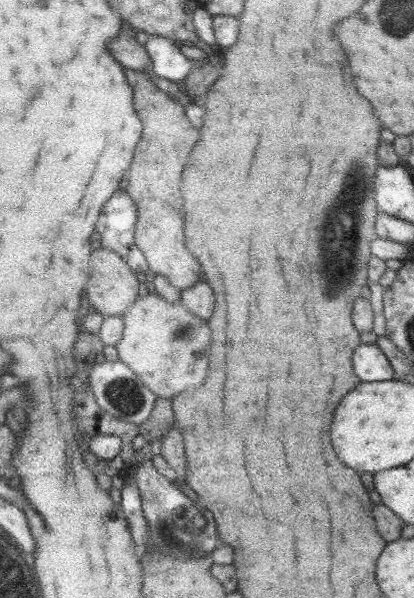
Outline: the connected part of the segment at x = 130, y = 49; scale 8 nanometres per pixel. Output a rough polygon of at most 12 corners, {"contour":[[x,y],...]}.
{"contour":[[125,33],[107,43],[109,55],[126,68],[151,65],[145,45]]}

